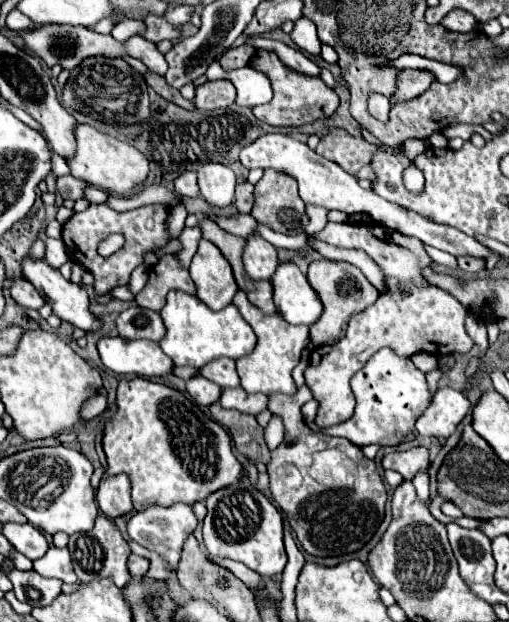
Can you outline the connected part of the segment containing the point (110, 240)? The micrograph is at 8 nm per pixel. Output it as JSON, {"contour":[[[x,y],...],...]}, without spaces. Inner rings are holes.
{"contour":[[[111,234],[111,236],[107,236],[101,244],[99,244],[99,254],[101,256],[111,256],[113,252],[117,252],[119,248],[121,248],[121,244],[125,242],[125,238],[123,238],[123,234]]]}

